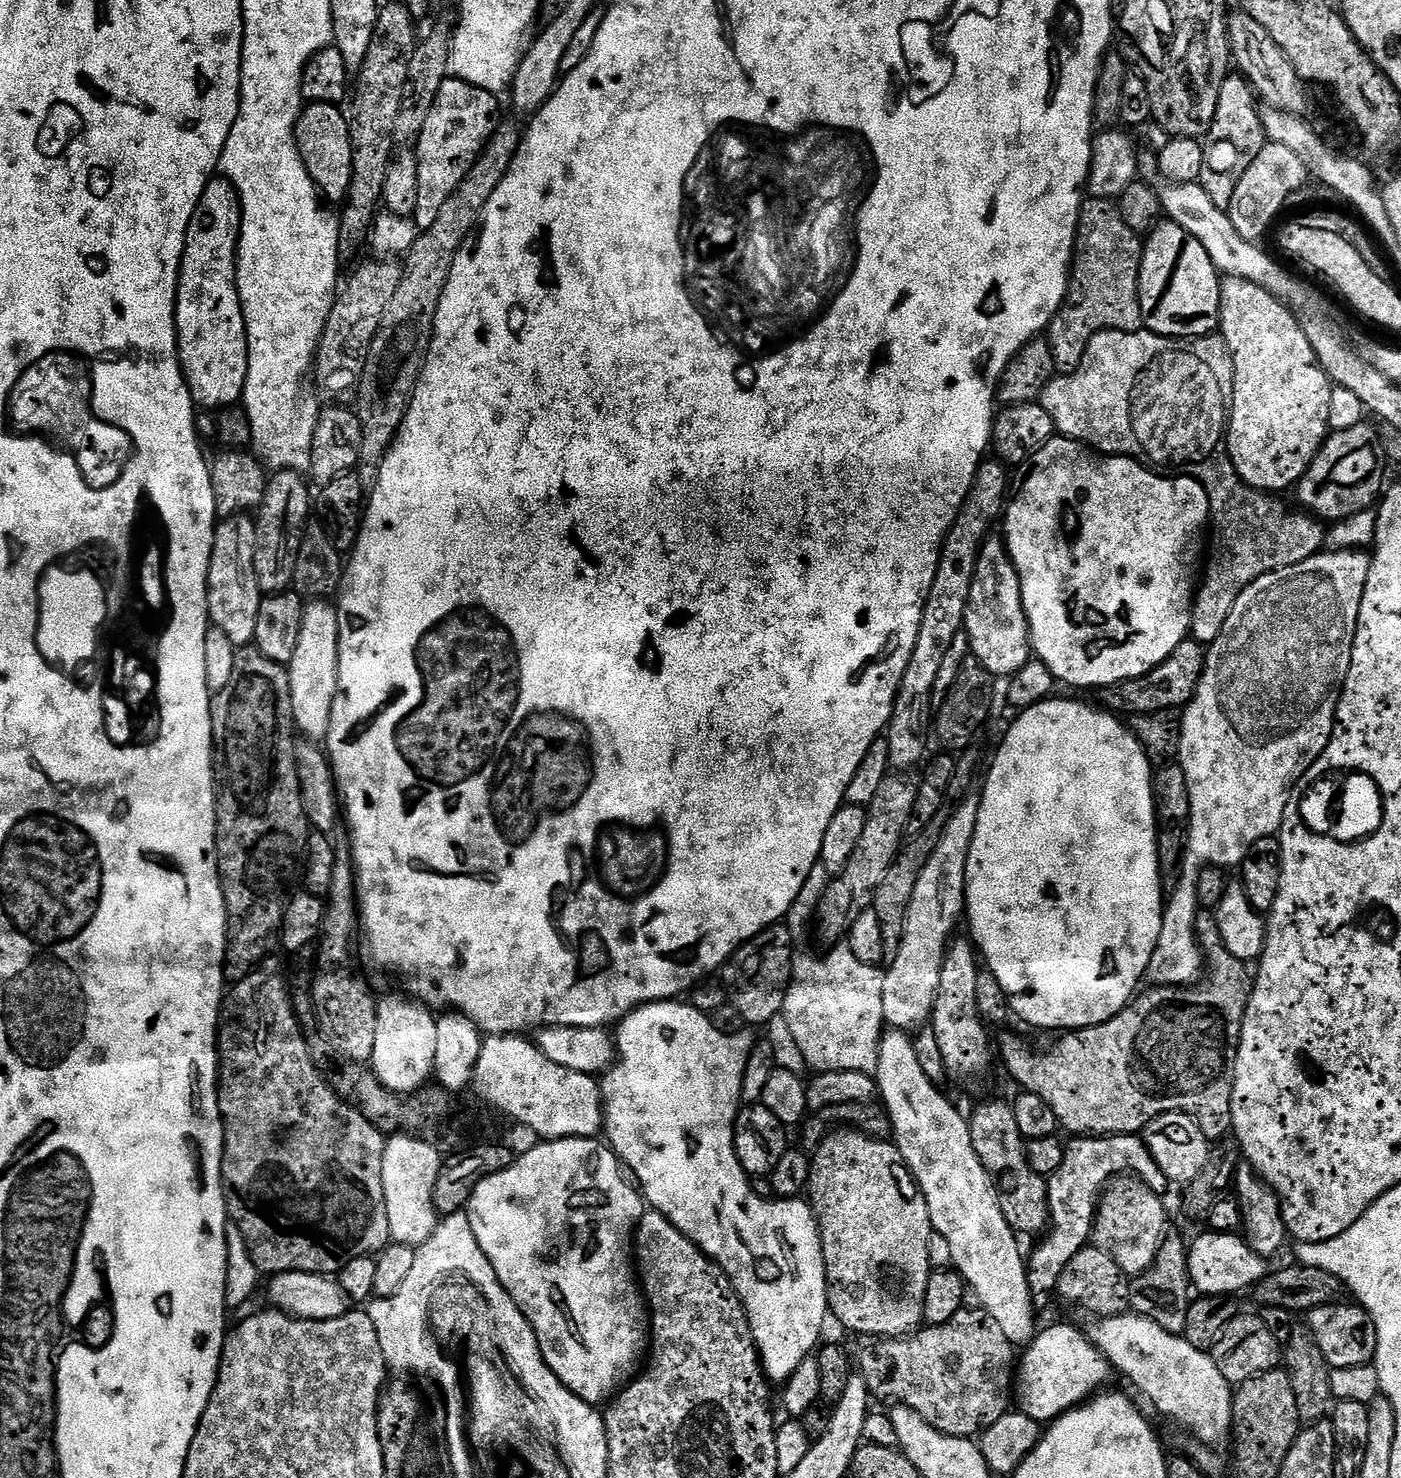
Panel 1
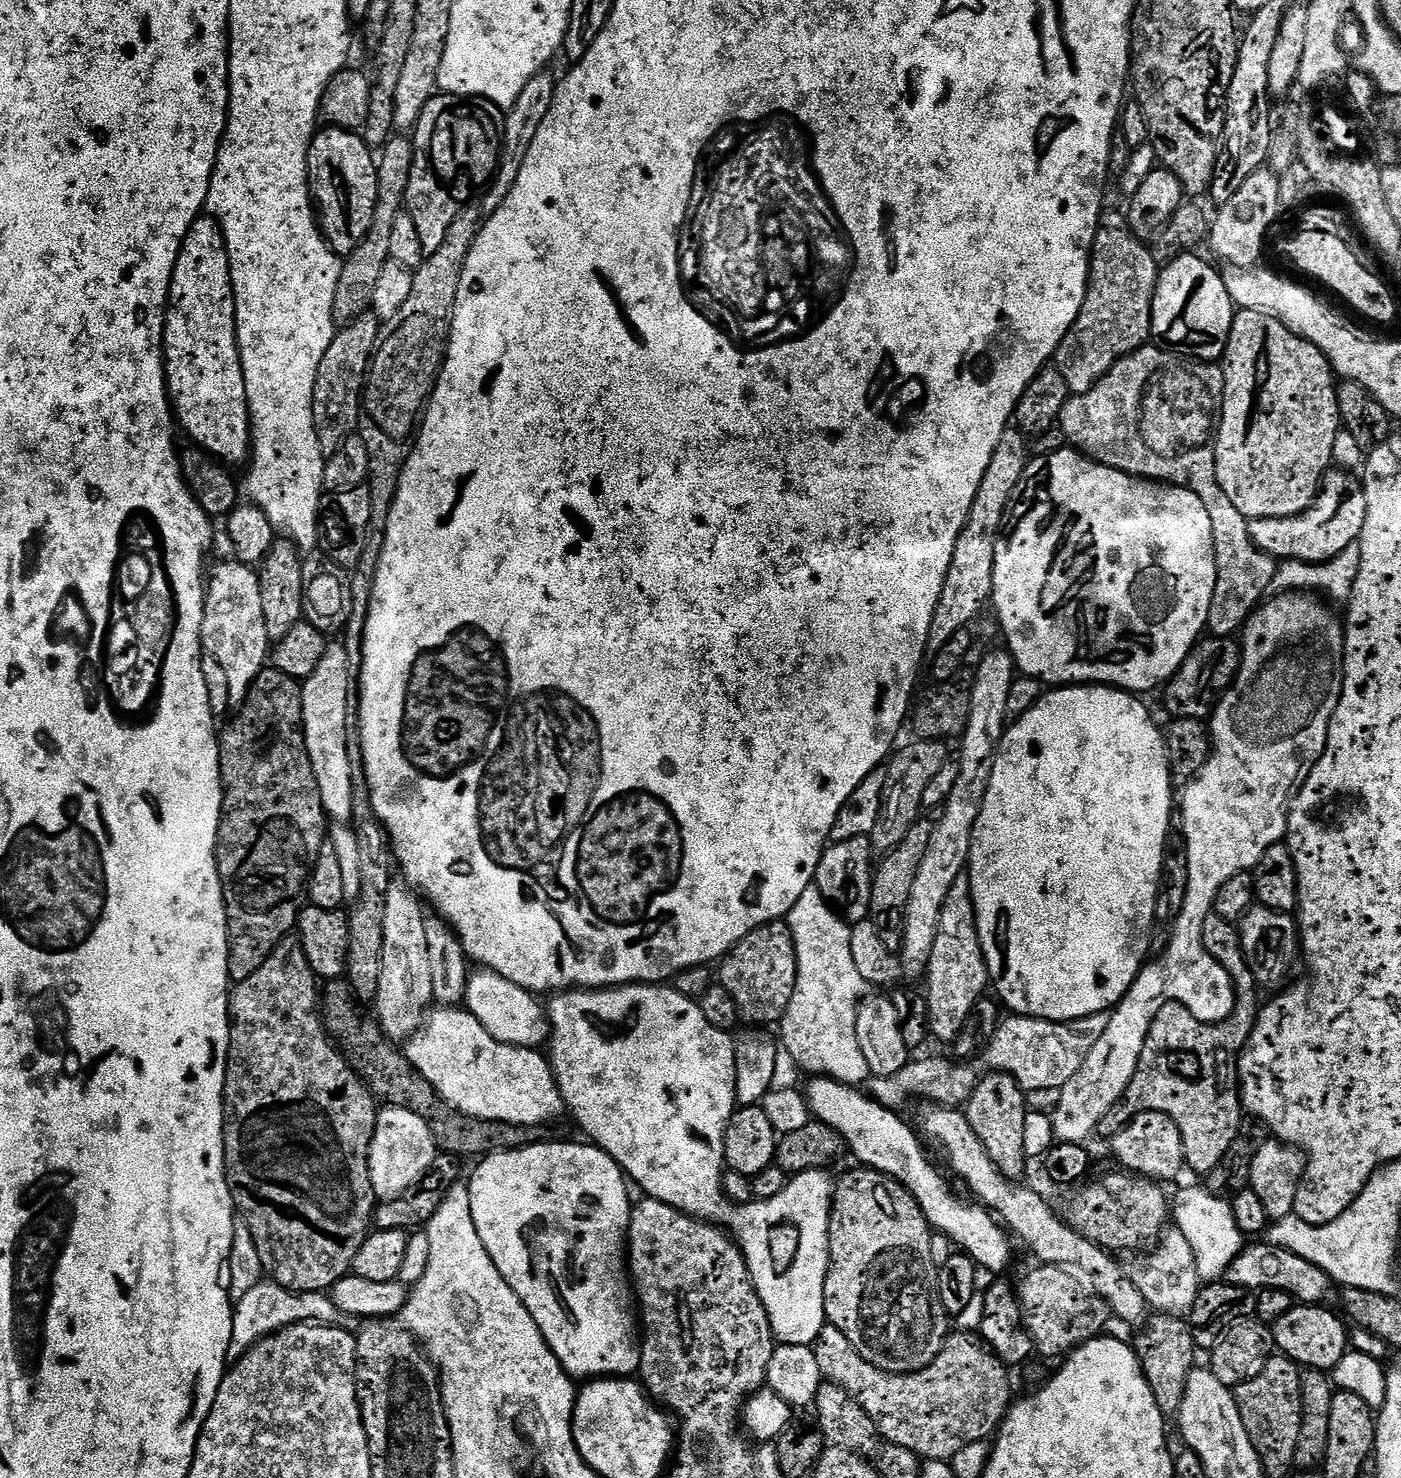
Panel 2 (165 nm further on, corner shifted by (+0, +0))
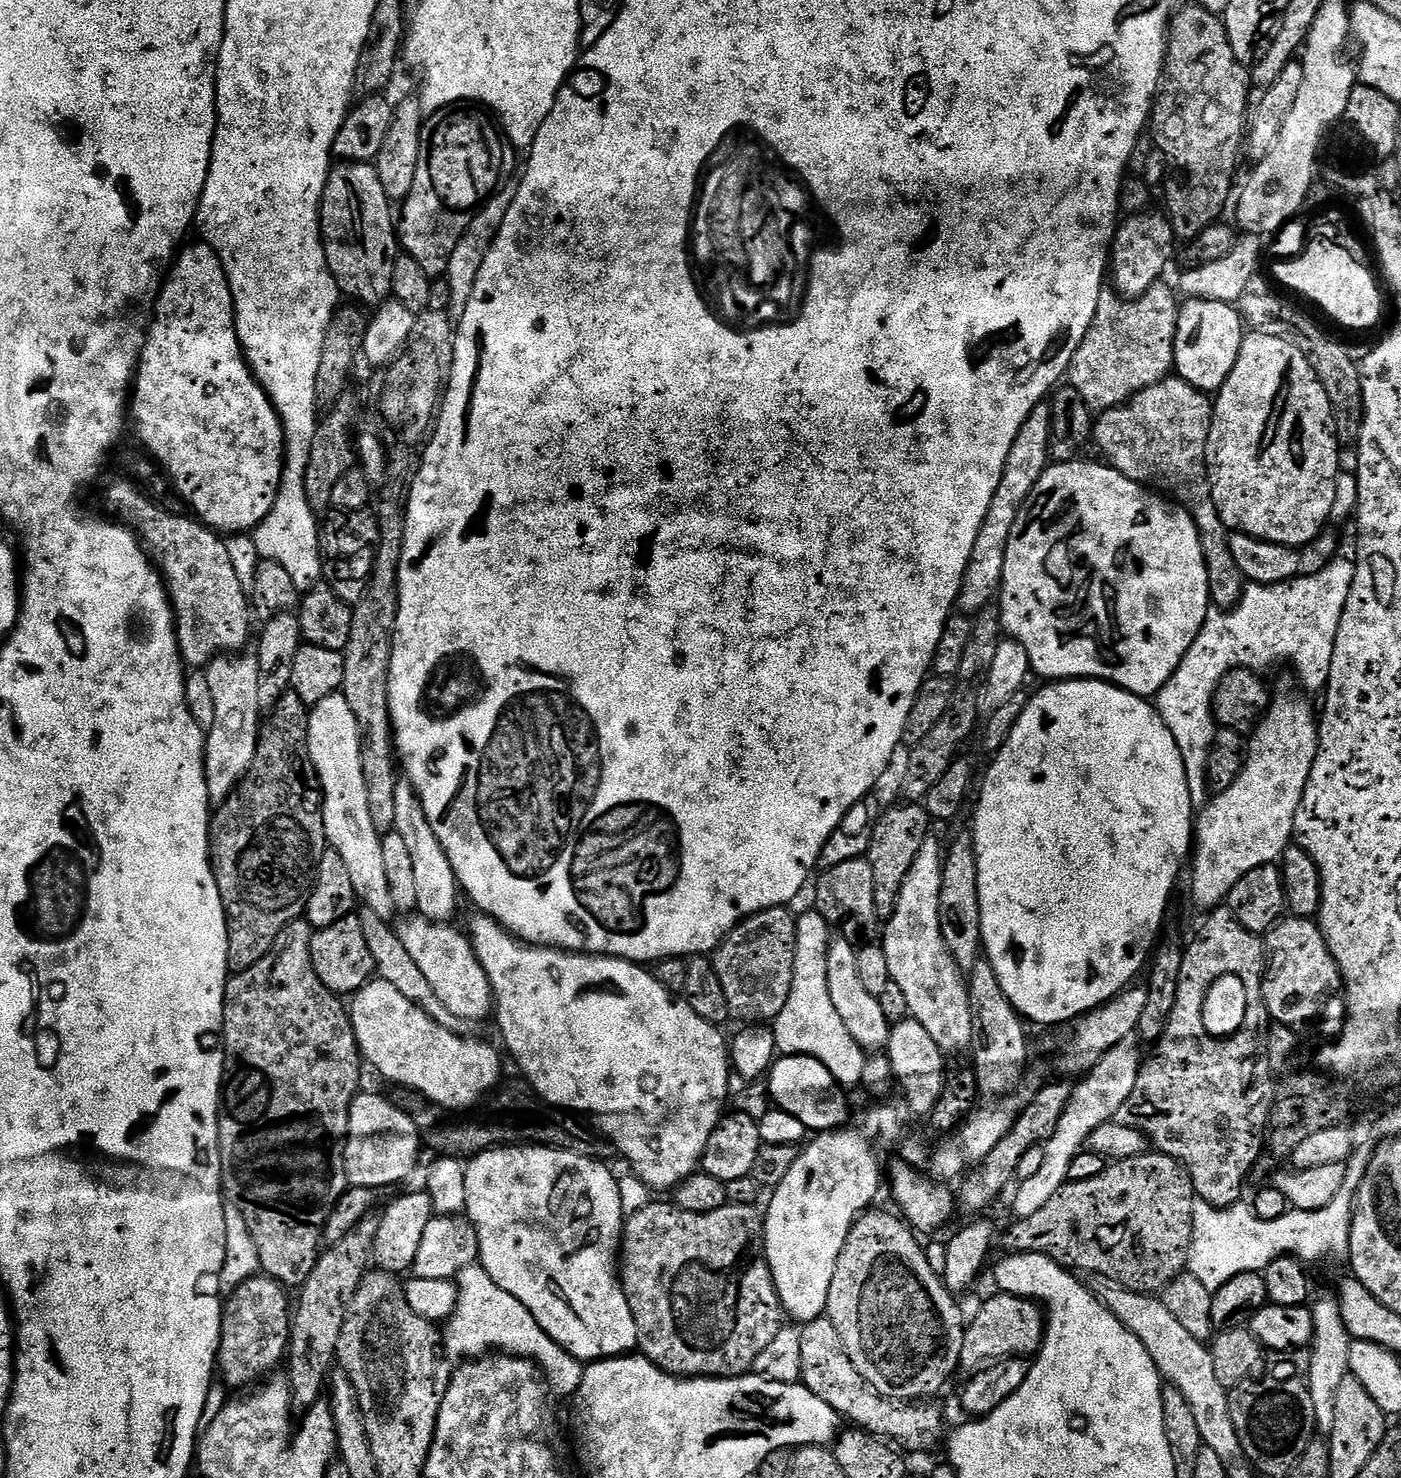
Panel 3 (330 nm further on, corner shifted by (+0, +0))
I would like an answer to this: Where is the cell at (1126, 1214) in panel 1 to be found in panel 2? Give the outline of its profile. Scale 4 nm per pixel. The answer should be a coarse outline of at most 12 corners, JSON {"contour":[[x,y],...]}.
{"contour":[[1165,1231],[1130,1275],[1149,1309],[1191,1313],[1202,1281],[1186,1234]]}

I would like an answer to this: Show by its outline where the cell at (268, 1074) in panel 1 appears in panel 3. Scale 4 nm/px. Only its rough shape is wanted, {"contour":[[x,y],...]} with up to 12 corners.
{"contour":[[287,924],[224,991],[220,1183],[302,1289],[362,1057]]}

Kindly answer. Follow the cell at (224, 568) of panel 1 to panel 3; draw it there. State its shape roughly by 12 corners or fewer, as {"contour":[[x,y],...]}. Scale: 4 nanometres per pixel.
{"contour":[[255,654],[206,668],[214,726],[204,769],[216,806],[252,769],[262,709]]}

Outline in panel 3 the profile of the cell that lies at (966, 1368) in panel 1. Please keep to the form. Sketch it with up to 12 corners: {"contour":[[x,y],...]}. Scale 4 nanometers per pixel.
{"contour":[[834,1322],[802,1334],[802,1383],[857,1429],[930,1451],[932,1402],[891,1400],[858,1374]]}

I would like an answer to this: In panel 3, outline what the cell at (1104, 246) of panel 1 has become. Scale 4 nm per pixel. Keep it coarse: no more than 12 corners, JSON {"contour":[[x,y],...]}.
{"contour":[[1101,289],[1066,373],[1092,413],[1174,368],[1179,305]]}

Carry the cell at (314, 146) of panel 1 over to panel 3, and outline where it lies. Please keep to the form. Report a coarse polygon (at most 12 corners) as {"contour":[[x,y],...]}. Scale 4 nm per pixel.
{"contour":[[333,163],[320,199],[345,297],[393,295],[398,228],[375,163]]}

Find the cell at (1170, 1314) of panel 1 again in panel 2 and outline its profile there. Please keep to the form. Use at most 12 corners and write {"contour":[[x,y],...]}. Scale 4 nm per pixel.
{"contour":[[1156,1314],[1134,1347],[1165,1418],[1198,1364],[1191,1323]]}

